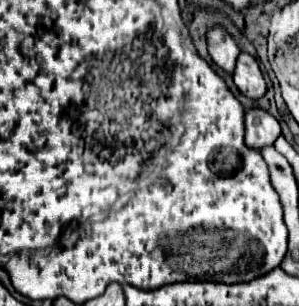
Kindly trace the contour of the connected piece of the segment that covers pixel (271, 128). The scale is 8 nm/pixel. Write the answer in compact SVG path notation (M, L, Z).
M260 107L246 111L244 127L246 127L246 143L252 149L274 145L276 137L280 135L280 123Z

